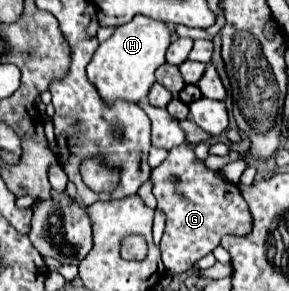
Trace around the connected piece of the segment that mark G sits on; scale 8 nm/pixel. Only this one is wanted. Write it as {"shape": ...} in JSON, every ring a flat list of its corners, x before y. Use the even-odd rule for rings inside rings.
{"shape":[[183,143,169,151,169,157,151,171,153,195,157,197,157,209,167,215,165,233,161,239,161,255,171,275,185,273,199,259,219,245,223,235,245,237,253,229,253,215,239,193,239,187,227,183,219,173,195,161,193,149]]}

